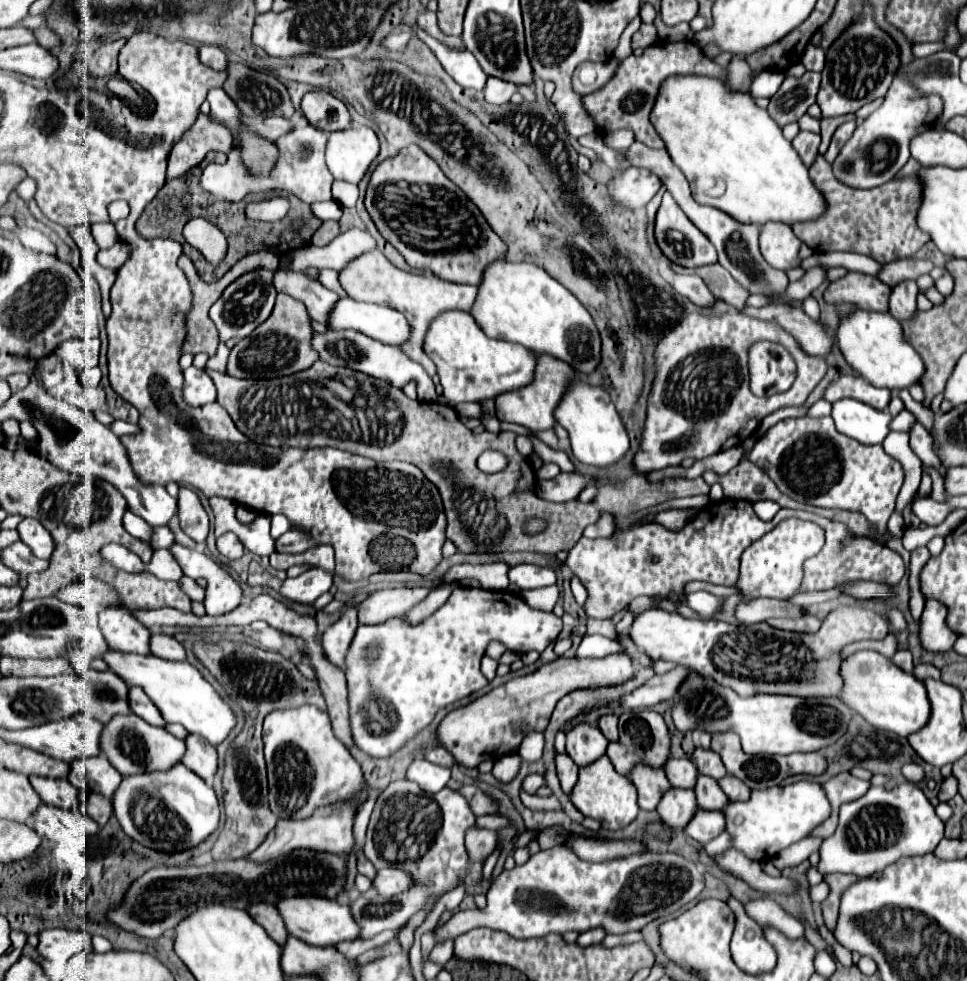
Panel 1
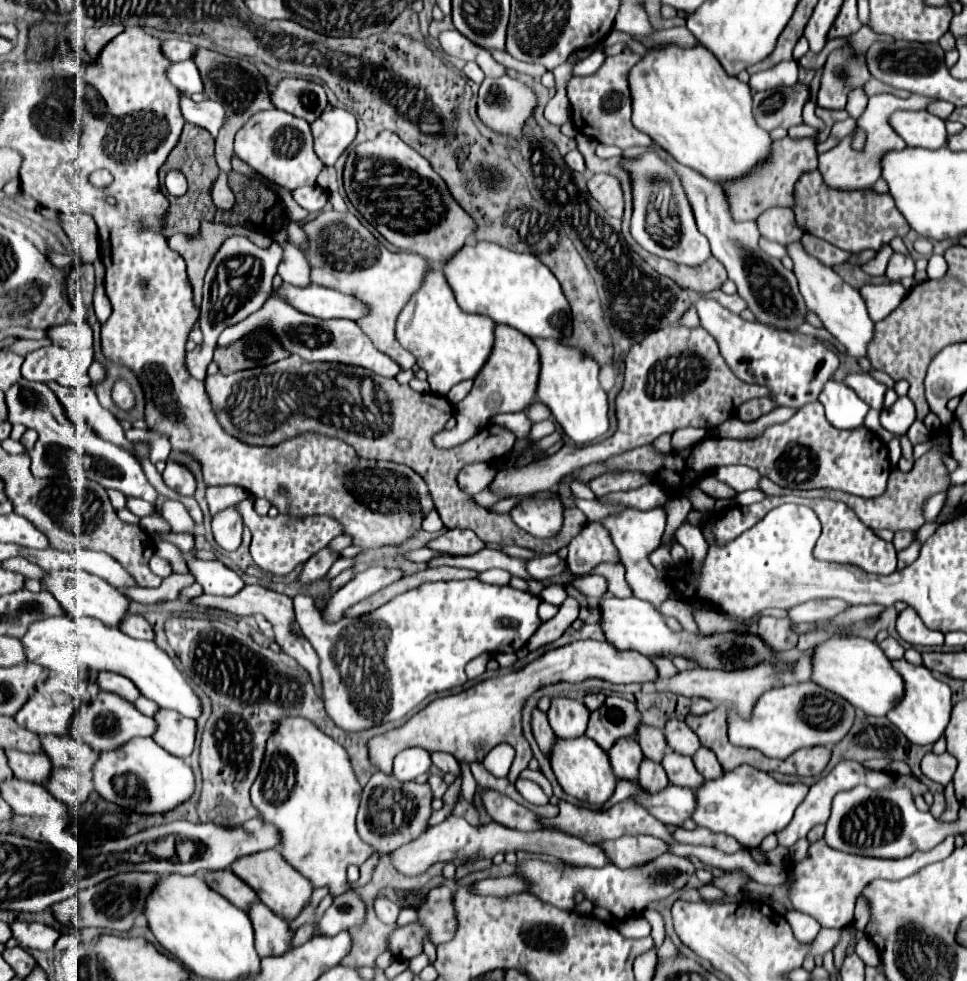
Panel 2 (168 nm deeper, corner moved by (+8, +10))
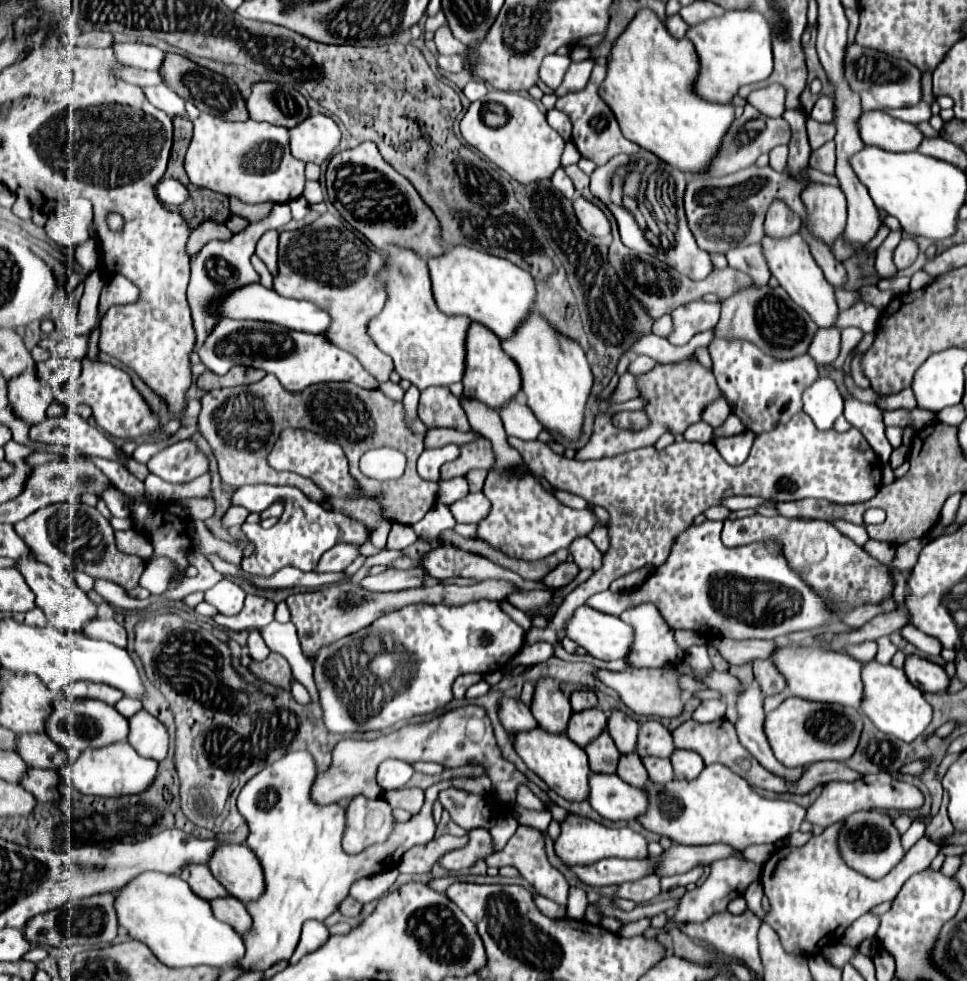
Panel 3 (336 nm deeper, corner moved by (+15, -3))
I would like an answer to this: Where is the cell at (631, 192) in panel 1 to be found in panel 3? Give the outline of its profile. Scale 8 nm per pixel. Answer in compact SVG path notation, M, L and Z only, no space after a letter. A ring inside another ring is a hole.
M577 197L573 201L573 209L575 209L575 215L581 223L583 229L587 229L589 233L597 235L597 237L607 237L611 233L611 225L609 225L609 219L605 217L605 213L595 205L591 203L589 199L585 197Z

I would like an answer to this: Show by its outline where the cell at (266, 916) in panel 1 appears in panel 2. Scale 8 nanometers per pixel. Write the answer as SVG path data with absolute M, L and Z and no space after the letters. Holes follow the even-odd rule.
M232 870L208 872L204 876L204 880L208 882L208 886L212 890L216 890L218 894L222 894L224 898L228 898L234 906L238 906L242 910L246 910L248 904L252 904L252 902L258 900L256 892L244 880L240 880Z

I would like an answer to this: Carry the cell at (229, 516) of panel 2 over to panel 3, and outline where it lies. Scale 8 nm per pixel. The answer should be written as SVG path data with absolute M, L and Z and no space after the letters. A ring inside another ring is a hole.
M231 505L231 507L227 509L227 513L223 515L221 523L223 523L225 529L231 529L231 527L235 527L235 525L243 525L247 515L249 515L249 511L247 511L245 507L235 507L235 505Z

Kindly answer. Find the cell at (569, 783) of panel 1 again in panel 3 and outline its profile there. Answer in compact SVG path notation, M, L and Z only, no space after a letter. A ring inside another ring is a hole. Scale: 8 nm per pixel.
M503 699L499 709L499 719L509 735L519 735L537 727L537 721L531 715L531 709L517 699Z

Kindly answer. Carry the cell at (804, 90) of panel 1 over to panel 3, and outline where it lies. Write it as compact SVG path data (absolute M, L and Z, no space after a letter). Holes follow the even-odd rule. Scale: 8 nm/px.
M745 105L743 115L733 121L729 133L725 135L725 143L721 145L721 153L713 161L713 167L709 169L709 175L711 177L721 177L721 175L745 169L745 167L753 165L759 155L769 153L773 147L787 145L789 139L791 139L791 131L789 131L789 125L785 123L785 119L767 117L767 115L759 113L753 105Z

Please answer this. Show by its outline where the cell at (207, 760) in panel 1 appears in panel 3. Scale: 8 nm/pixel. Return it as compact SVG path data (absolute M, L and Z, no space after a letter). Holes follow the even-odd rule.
M139 711L129 719L129 745L147 759L161 761L169 753L169 733L165 725L147 711Z

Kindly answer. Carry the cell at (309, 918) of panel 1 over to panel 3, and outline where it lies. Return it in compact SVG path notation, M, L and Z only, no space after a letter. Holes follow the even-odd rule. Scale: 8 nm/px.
M223 845L213 853L209 867L215 879L243 903L255 901L265 893L265 875L257 855L243 845Z

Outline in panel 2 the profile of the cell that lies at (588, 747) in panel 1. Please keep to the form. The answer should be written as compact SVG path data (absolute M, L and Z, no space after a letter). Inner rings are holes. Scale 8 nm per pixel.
M552 698L548 720L556 736L560 738L576 738L582 736L588 724L590 710L584 706L584 702L574 698Z

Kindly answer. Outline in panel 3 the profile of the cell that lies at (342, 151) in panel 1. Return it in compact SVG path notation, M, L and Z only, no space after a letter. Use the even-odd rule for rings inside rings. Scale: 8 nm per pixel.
M313 115L293 127L289 133L291 153L297 159L315 165L327 161L341 143L341 131L337 123L327 115Z

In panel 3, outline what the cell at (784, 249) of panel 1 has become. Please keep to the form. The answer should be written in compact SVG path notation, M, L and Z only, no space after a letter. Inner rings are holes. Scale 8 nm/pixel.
M777 201L769 207L767 211L767 219L765 219L765 235L773 237L773 239L783 239L789 237L793 233L799 231L799 217L785 207L785 203Z

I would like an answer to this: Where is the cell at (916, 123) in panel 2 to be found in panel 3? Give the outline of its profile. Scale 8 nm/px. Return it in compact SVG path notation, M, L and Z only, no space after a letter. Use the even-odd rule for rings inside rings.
M883 111L863 113L859 119L859 133L867 145L893 153L917 151L917 145L925 139L917 125L909 125Z

